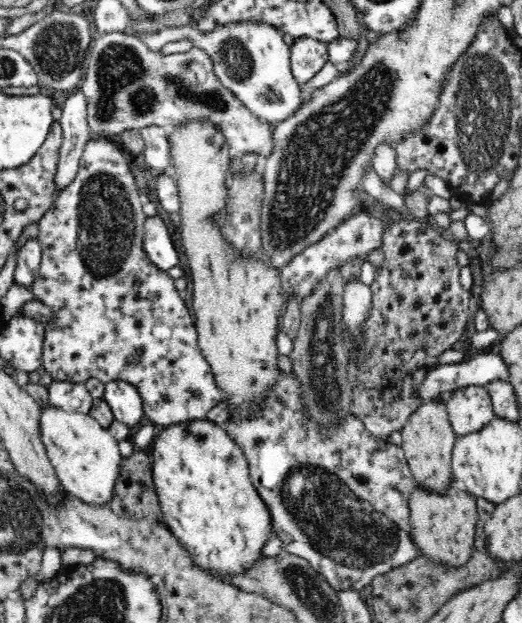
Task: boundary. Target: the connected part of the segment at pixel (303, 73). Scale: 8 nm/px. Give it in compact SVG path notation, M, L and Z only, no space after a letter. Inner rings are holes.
M310 37L293 40L290 49L290 70L297 84L303 85L328 62L326 42Z

